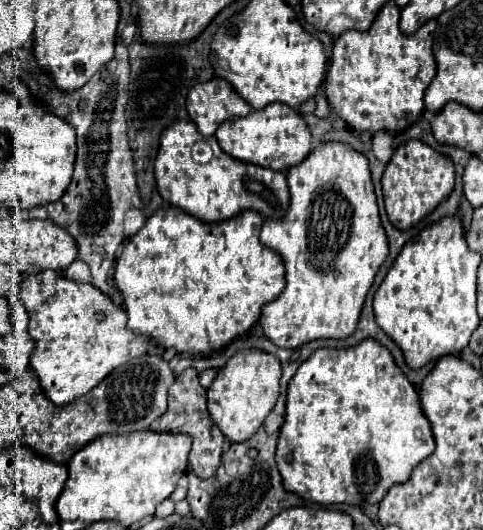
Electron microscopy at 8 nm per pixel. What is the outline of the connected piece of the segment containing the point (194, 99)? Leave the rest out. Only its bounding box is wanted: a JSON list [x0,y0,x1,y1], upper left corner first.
[187,77,253,137]

